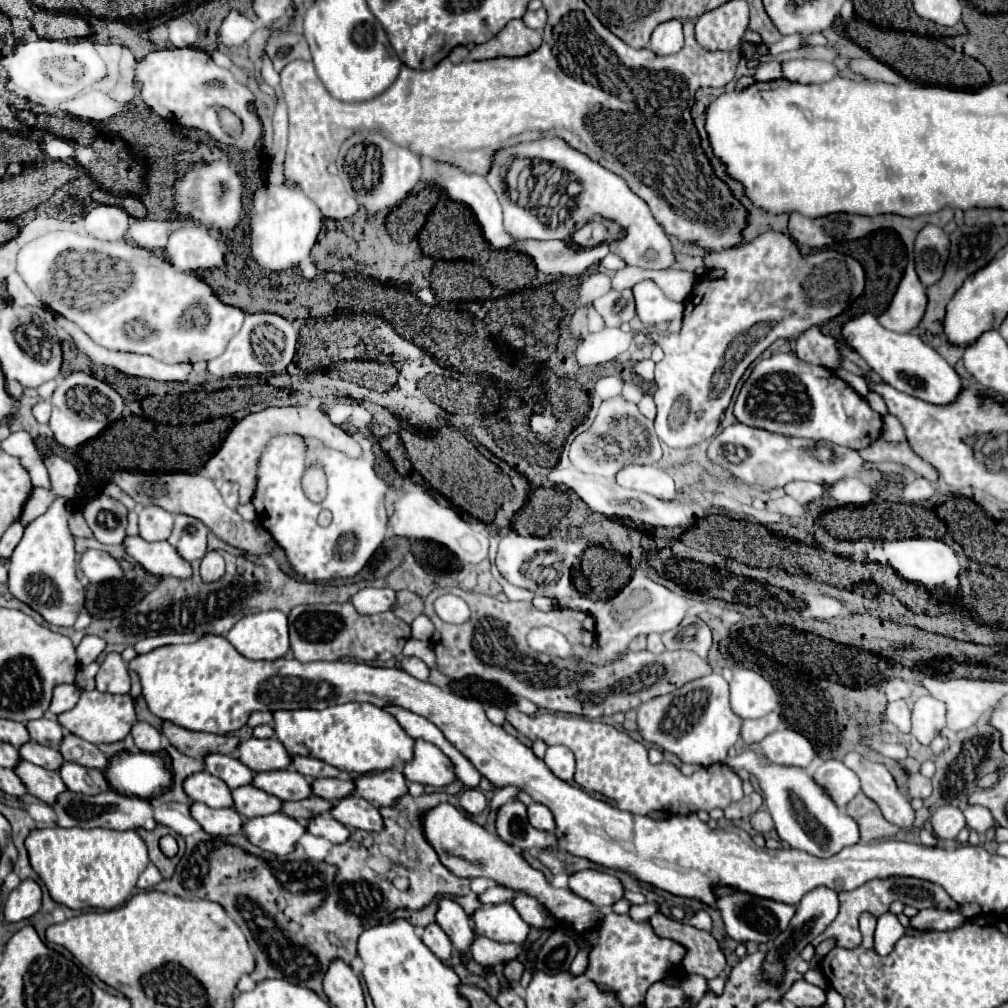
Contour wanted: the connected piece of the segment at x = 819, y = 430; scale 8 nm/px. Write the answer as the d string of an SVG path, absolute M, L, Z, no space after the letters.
M777 353L755 365L735 401L733 415L749 427L779 433L783 437L803 437L831 441L851 449L869 447L881 437L883 417L835 373L825 367L803 363L795 353Z

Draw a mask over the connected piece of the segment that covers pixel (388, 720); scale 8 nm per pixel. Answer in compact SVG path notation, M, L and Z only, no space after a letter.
M371 703L331 705L323 711L297 709L275 711L275 735L285 745L289 755L303 755L303 747L315 757L341 771L359 775L385 771L393 765L405 765L413 759L415 741L399 727L397 719Z

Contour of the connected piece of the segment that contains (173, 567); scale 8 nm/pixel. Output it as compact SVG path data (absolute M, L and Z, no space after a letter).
M125 535L123 539L123 551L143 565L149 573L161 575L161 577L177 577L177 579L187 579L191 577L191 565L167 543L167 541L155 541L147 543L139 535L131 537Z

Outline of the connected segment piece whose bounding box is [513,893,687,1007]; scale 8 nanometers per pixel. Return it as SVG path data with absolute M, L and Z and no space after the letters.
M517 895L513 907L531 927L563 931L565 935L573 937L581 949L589 949L589 963L585 969L587 979L591 979L601 991L615 991L615 997L619 999L619 1003L623 1003L623 1007L643 1005L645 993L653 983L663 981L669 975L685 975L681 969L681 961L687 953L685 947L681 943L675 943L673 939L655 935L649 921L633 921L629 915L619 915L611 909L605 909L599 927L577 933L567 927L567 923L555 919L555 915L551 915L547 907L543 907L543 903L539 903L531 895Z

